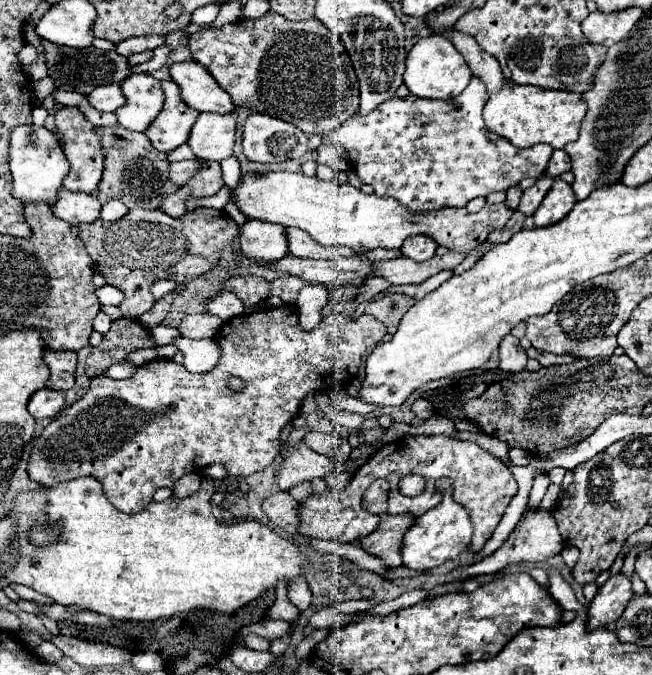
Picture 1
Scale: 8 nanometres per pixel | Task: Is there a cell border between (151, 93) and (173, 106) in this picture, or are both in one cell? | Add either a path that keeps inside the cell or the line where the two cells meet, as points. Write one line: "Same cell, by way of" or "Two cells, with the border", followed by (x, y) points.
Two cells, with the border (145, 133), (164, 106), (165, 95), (161, 82)

